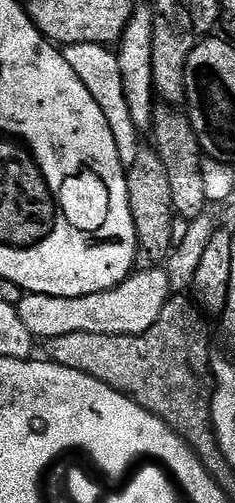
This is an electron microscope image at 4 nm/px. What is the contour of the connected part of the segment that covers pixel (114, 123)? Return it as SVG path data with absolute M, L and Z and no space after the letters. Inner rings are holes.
M73 44L62 49L65 62L69 62L73 74L85 82L85 90L93 94L93 102L101 106L101 114L105 114L105 122L109 122L109 130L113 130L113 142L117 142L117 154L124 168L128 169L137 162L137 154L141 147L141 134L133 124L133 114L129 114L129 102L125 102L125 82L121 82L121 62L118 55L110 47L101 44Z

